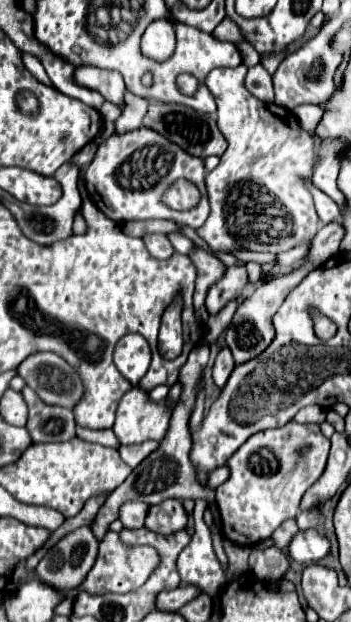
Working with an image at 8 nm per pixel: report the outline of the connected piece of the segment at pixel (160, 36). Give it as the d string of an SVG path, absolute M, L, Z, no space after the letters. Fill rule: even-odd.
M155 21L141 39L143 57L153 61L167 61L175 53L175 29L171 21Z

